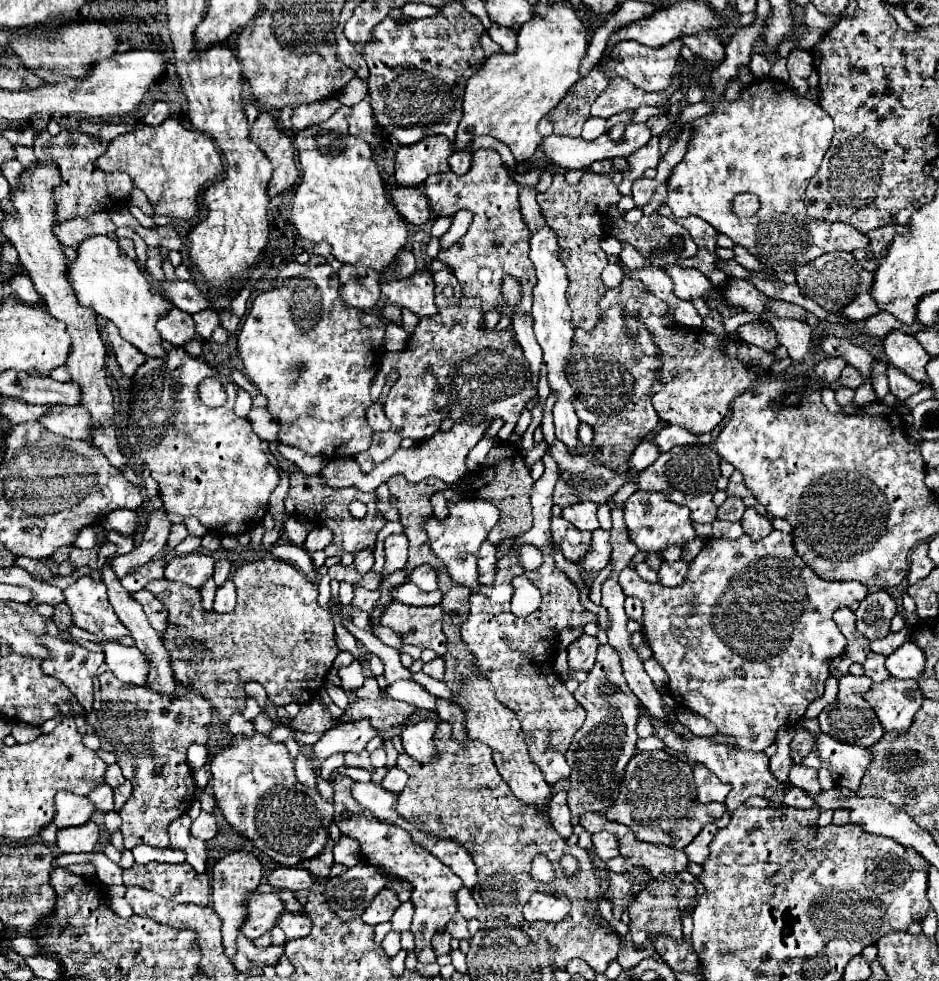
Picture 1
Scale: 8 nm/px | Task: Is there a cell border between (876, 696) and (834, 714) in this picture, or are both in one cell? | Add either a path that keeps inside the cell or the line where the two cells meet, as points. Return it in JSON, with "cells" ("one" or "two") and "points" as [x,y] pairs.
{"cells":"two","points":[[874,683],[864,694],[864,698],[871,706],[871,709],[877,714],[886,732]]}

